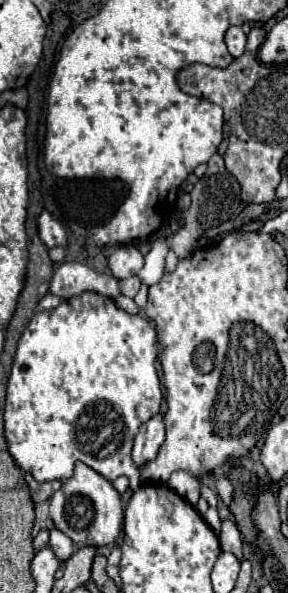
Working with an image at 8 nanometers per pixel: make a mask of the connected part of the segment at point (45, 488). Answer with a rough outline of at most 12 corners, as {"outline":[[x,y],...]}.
{"outline":[[29,473],[23,477],[29,485],[33,503],[47,501],[63,483],[37,483]]}

